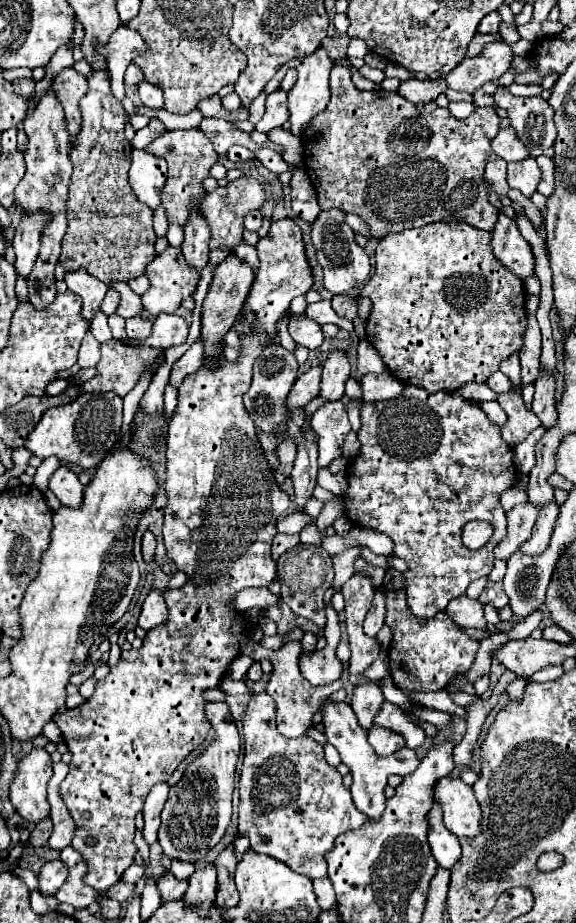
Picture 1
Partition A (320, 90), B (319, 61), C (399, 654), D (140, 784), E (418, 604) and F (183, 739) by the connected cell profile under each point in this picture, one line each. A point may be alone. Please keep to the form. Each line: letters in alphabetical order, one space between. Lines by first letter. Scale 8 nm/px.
A B
C
D F
E

